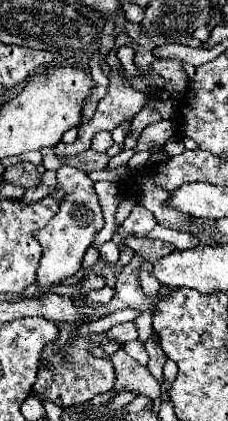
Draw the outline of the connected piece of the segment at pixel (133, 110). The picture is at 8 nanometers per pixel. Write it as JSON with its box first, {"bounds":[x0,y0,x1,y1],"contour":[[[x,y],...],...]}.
{"bounds":[50,66,172,156],"contour":[[[110,66],[110,70],[112,70],[112,76],[110,76],[110,86],[108,86],[108,92],[106,92],[106,96],[100,100],[100,104],[98,104],[98,108],[96,108],[96,114],[92,116],[92,120],[88,122],[88,124],[82,124],[80,126],[80,134],[78,134],[78,142],[74,142],[74,144],[64,144],[64,142],[60,142],[58,146],[54,146],[50,152],[54,154],[54,156],[74,156],[74,154],[80,154],[80,152],[84,152],[86,148],[90,148],[90,140],[92,140],[92,136],[96,134],[96,132],[102,132],[102,130],[108,130],[108,132],[112,132],[116,126],[120,126],[122,122],[130,122],[142,108],[154,108],[156,112],[160,112],[160,116],[164,118],[164,120],[168,120],[170,118],[170,114],[172,114],[172,100],[154,100],[154,98],[148,98],[148,94],[144,94],[144,92],[138,92],[138,90],[134,90],[130,84],[126,84],[126,78],[120,74],[122,72],[122,66]]]}

